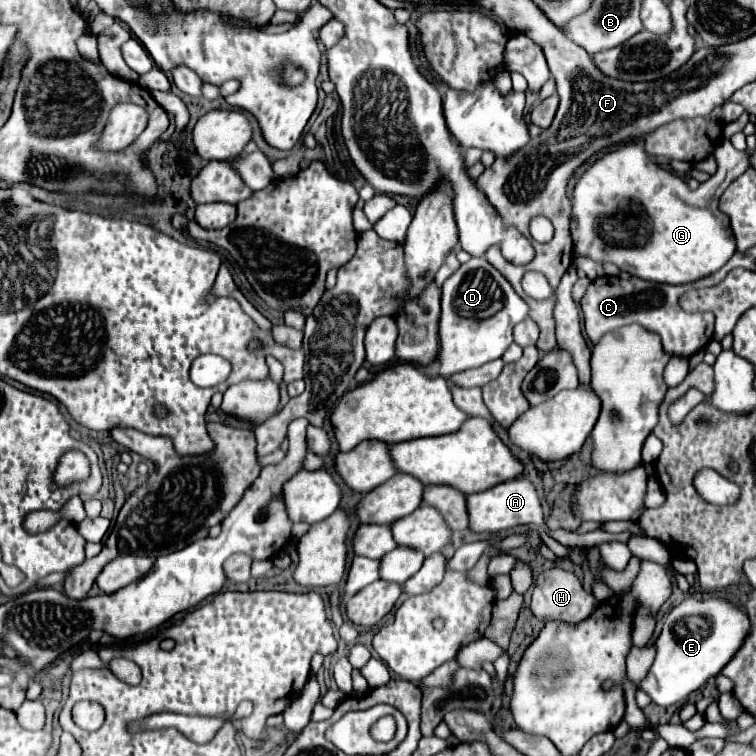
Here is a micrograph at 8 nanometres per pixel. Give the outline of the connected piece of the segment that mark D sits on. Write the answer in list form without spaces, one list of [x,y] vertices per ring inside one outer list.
[[[470,258],[442,284],[436,374],[446,378],[500,358],[512,344],[512,328],[524,318],[528,318],[528,304],[514,292],[510,282],[486,258]]]

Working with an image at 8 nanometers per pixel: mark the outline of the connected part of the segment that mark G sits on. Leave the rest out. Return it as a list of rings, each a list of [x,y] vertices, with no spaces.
[[[722,138],[714,157],[717,171],[708,182],[700,184],[698,190],[690,190],[686,182],[662,170],[654,164],[640,144],[626,144],[604,158],[600,158],[594,166],[586,170],[586,174],[578,180],[572,194],[572,240],[574,252],[590,256],[596,262],[612,262],[620,270],[638,276],[642,280],[652,280],[660,284],[688,284],[700,280],[716,270],[720,270],[734,254],[736,242],[728,228],[728,218],[718,208],[719,199],[728,184],[736,180],[736,176],[744,174],[750,168],[752,150],[736,150],[728,138]]]

